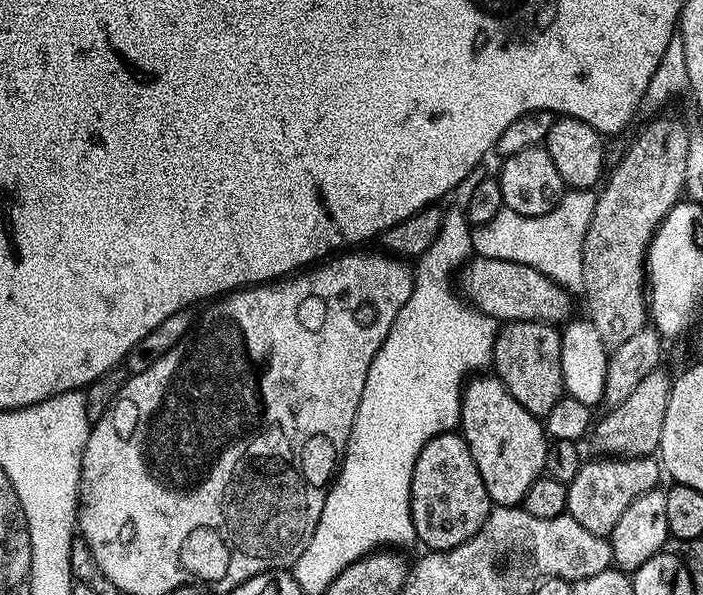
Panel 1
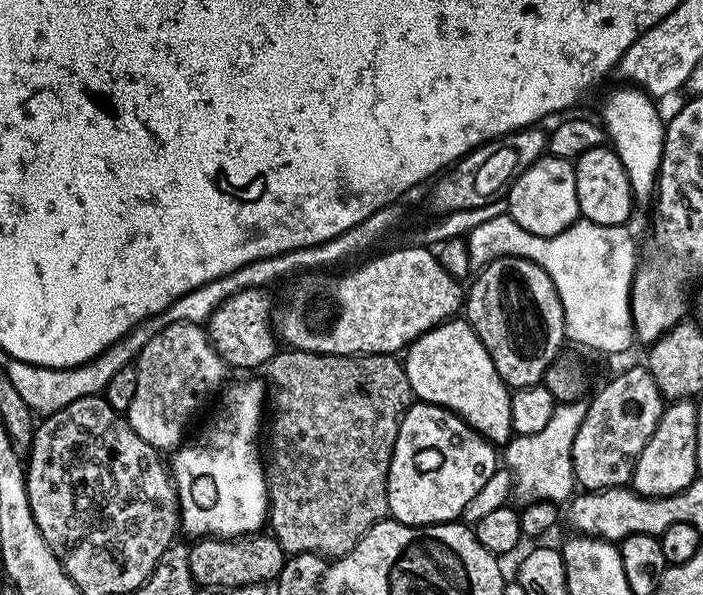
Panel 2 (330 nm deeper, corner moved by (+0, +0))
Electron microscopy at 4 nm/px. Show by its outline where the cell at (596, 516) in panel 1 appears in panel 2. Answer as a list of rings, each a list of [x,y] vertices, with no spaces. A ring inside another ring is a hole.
[[[644,366],[628,368],[609,384],[602,385],[596,397],[588,400],[586,422],[578,429],[578,438],[574,438],[572,461],[577,485],[590,492],[625,487],[631,481],[642,446],[650,442],[650,434],[654,434],[662,418],[665,403],[654,378]]]

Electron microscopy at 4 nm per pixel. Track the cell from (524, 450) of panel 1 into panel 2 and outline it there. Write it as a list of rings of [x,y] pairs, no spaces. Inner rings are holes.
[[[467,319],[446,320],[429,332],[424,332],[408,345],[402,356],[404,373],[412,387],[413,397],[426,404],[437,404],[456,413],[493,446],[503,446],[514,433],[510,422],[512,392],[494,370],[494,362],[482,346]]]

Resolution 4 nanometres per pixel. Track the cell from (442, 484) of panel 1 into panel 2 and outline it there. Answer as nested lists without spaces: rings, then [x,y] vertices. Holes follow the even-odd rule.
[[[413,403],[400,423],[388,471],[388,511],[391,519],[399,524],[417,526],[459,521],[464,515],[466,502],[470,502],[470,498],[474,498],[474,494],[490,482],[490,474],[494,474],[497,467],[497,449],[489,444],[487,438],[479,436],[463,418],[437,404]]]

